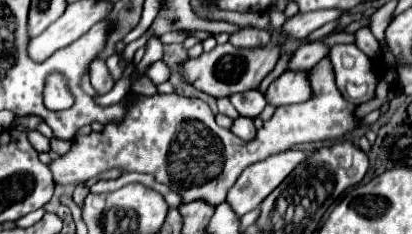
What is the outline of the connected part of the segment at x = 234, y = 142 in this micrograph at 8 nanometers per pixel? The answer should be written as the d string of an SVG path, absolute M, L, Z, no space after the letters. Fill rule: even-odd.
M323 59L323 63L311 69L311 87L315 91L313 99L299 105L279 107L251 141L243 141L229 129L219 127L213 111L201 99L189 99L177 93L137 97L137 101L129 105L127 121L121 125L111 123L111 127L105 127L103 133L77 137L71 143L69 153L55 159L49 169L55 183L61 185L77 185L113 167L121 167L125 173L151 173L159 183L165 183L171 191L181 195L181 205L205 201L207 205L217 207L225 201L227 189L245 167L299 143L329 141L353 131L357 123L353 115L355 107L343 103L343 97L335 91L335 75L329 59Z

